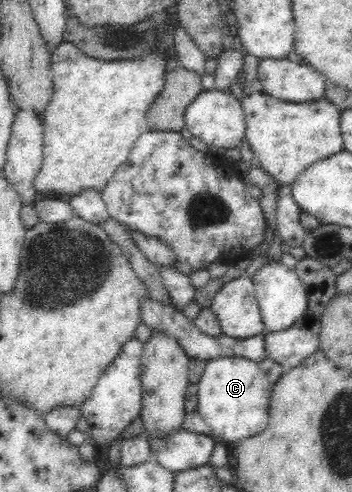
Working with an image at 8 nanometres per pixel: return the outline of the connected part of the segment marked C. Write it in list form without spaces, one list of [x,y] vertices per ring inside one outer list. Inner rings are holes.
[[[217,357],[205,362],[205,369],[197,381],[197,407],[205,424],[212,430],[212,436],[223,443],[236,443],[241,437],[249,437],[261,433],[269,421],[269,397],[271,385],[267,382],[265,373],[256,361],[246,357]]]

